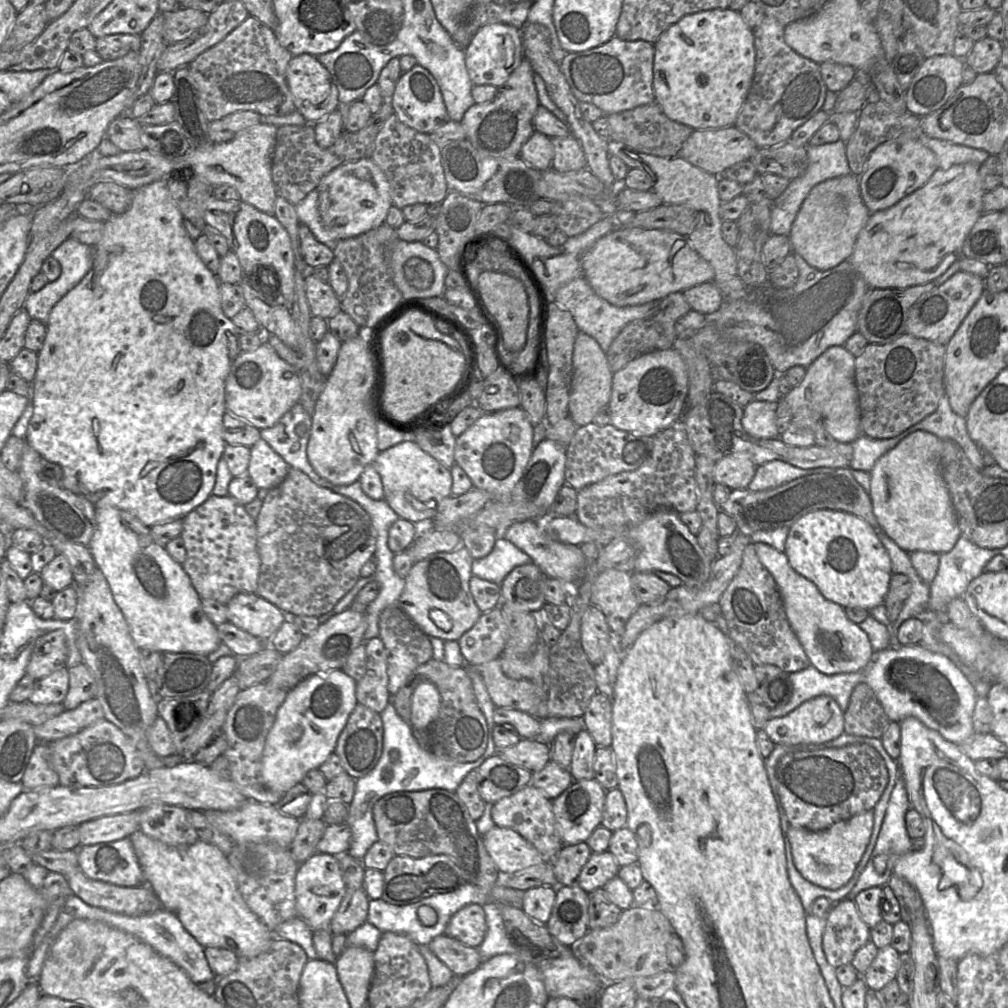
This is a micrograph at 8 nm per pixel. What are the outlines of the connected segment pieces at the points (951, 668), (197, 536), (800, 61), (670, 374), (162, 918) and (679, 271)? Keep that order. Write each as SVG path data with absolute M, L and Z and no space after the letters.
M921 644L889 647L878 652L874 651L870 662L862 672L864 682L873 690L891 722L900 723L906 717L915 717L956 745L962 744L975 734L972 717L978 698L977 693L959 667L946 656L932 652Z
M211 494L183 518L180 536L186 550L186 559L181 566L200 599L212 599L226 605L237 594L256 593L260 569L256 520L246 512L244 505L228 495L219 497Z
M768 15L752 29L756 51L754 78L734 126L749 136L758 148L778 146L789 141L799 126L821 110L826 99L827 87L820 73L820 64L799 55L789 47L784 40L784 29L784 25Z
M673 347L643 354L613 373L608 403L611 424L632 434L654 437L682 419L688 394L687 367Z
M50 871L43 881L43 886L48 887L54 882L59 882L64 889L64 894L68 896L65 899L65 904L62 907L56 922L50 931L45 935L42 942L34 949L28 958L26 974L30 981L38 980L50 946L58 934L75 919L103 922L111 927L132 934L152 946L160 954L171 959L175 964L181 967L196 984L215 978L215 975L205 957L204 947L200 945L184 928L180 920L173 913L167 911L166 909L160 909L152 914L141 916L128 916L111 912L85 903L81 898L72 893L72 890L70 889L68 881L64 875L58 872Z
M615 229L599 239L581 259L582 277L594 292L617 307L636 306L661 300L671 293L713 282L715 271L687 241L687 237L665 230Z

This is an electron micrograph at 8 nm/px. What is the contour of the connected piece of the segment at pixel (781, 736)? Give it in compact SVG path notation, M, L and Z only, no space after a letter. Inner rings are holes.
M819 695L802 703L784 717L769 719L763 730L774 744L821 744L836 739L844 733L844 711L832 697Z

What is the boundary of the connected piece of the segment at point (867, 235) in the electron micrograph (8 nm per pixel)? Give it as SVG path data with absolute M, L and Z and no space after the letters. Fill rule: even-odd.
M970 162L956 164L948 169L937 169L923 186L904 197L895 205L890 208L871 213L867 224L860 231L857 237L853 253L848 259L852 266L861 274L870 289L905 289L911 286L926 284L940 277L955 261L963 257L962 247L964 241L977 220L984 213L983 196L985 194L985 190L982 187L979 170L980 165Z

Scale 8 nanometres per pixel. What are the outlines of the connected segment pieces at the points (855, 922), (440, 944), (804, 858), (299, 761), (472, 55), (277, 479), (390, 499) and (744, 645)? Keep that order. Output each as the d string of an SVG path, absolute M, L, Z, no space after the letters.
M850 899L834 903L827 913L822 946L835 968L851 963L856 952L870 940L870 928Z
M446 934L435 937L428 949L458 977L474 971L483 961L478 948L466 946Z
M869 810L821 831L790 825L788 837L796 868L805 879L817 886L830 890L839 889L853 876L870 841L873 823L874 813Z
M342 668L312 674L290 689L266 737L261 770L265 786L284 795L302 783L308 771L318 769L335 752L338 737L356 704L356 681Z
M494 23L481 27L464 49L465 64L474 86L501 88L524 59L521 30L512 25Z
M262 438L251 446L247 474L259 490L270 490L280 485L288 475L290 466Z
M406 438L401 443L380 452L373 462L373 467L381 477L385 501L399 518L416 525L429 525L440 502L452 495L450 469L423 451L412 438Z
M748 544L741 565L719 600L731 643L739 645L755 665L770 664L791 673L811 665L786 616L783 600L771 573L760 562L755 545Z

